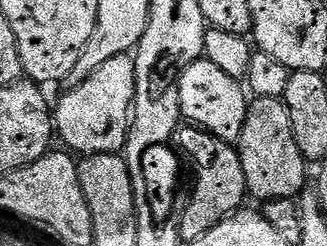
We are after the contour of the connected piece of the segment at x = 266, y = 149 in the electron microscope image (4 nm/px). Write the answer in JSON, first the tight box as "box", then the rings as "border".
{"box":[239,98,307,201],"border":[[[254,98],[249,105],[247,121],[239,140],[245,189],[258,201],[267,199],[291,199],[306,190],[305,167],[307,160],[295,145],[295,133],[291,133],[291,117],[281,99]]]}

